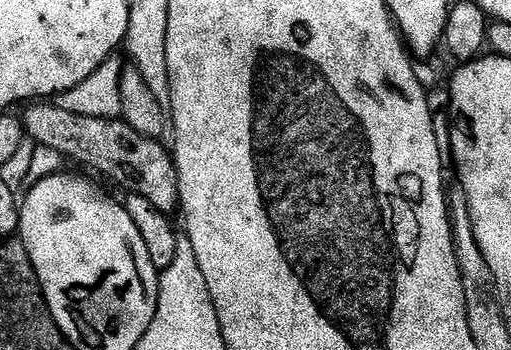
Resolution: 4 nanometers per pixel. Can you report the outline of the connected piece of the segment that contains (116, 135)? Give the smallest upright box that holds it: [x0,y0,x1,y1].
[20,103,181,215]

